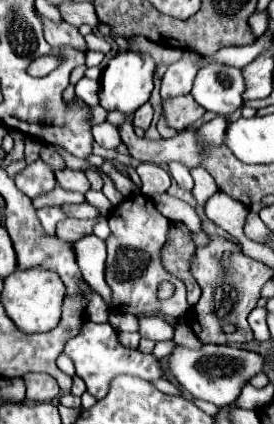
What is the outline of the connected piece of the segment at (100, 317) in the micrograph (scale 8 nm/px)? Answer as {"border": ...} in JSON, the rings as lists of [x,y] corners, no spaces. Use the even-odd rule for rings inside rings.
{"border":[[[79,283],[81,290],[85,293],[85,297],[89,299],[89,305],[87,306],[86,312],[91,321],[95,323],[104,323],[108,321],[110,309],[102,297],[94,292],[86,283]]]}

